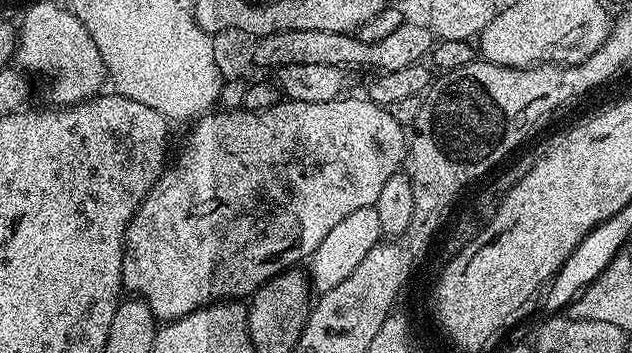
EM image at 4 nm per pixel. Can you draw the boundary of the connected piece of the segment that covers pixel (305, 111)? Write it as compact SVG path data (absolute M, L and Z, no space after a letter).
M344 96L321 104L280 100L267 110L236 108L228 114L215 113L205 113L194 123L196 126L192 128L183 151L176 158L174 155L173 161L164 169L163 175L153 184L153 188L131 218L127 226L127 235L123 238L123 290L128 295L142 298L155 313L156 319L164 323L175 322L189 312L210 306L212 302L246 299L269 279L299 264L302 258L303 261L310 259L321 240L325 240L325 236L329 236L329 231L337 224L341 224L341 220L345 220L349 212L357 212L357 208L375 205L377 195L389 180L389 176L400 173L409 158L409 134L405 126L398 123L387 108L367 96Z

